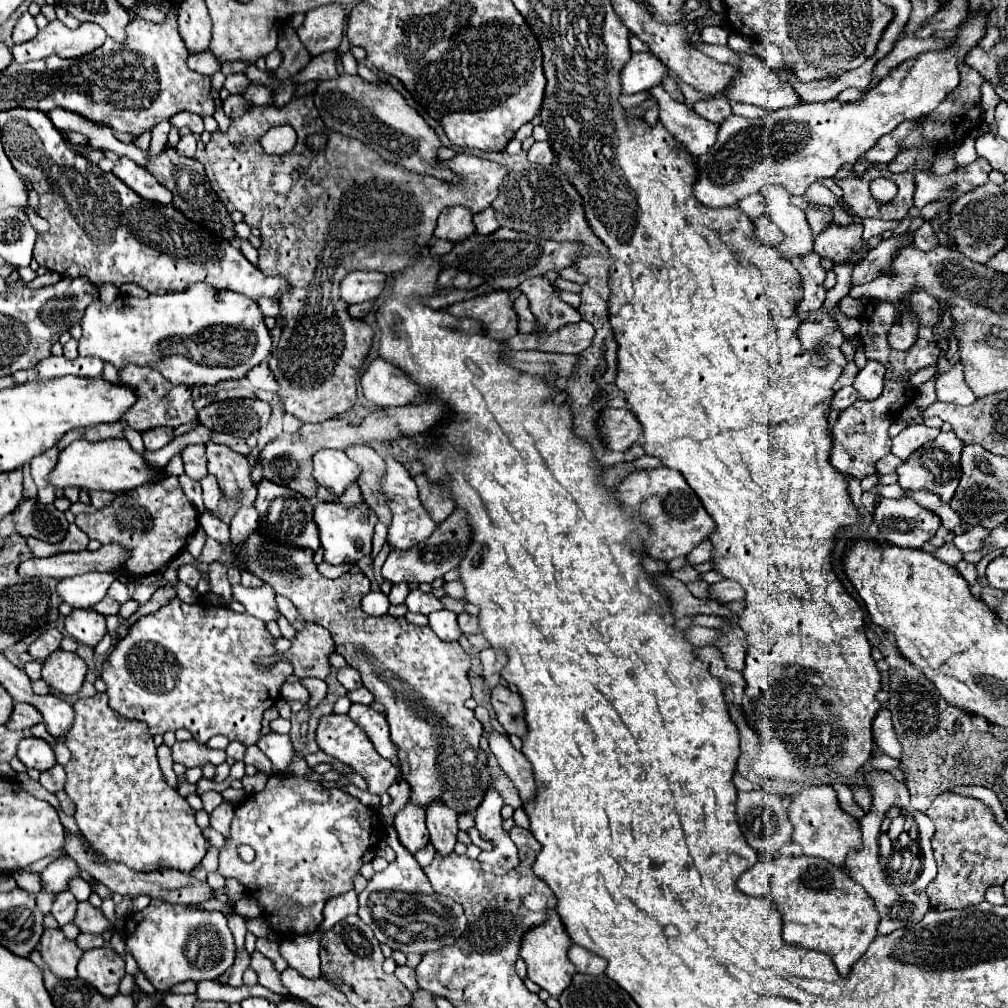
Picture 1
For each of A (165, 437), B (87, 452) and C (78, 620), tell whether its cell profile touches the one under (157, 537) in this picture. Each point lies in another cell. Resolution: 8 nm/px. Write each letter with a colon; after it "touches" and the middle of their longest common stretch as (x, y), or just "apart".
A: apart
B: touches (141, 485)
C: apart

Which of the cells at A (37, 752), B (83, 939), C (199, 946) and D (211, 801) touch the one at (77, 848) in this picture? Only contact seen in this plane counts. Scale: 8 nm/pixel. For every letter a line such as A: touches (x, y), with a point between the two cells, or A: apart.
A: apart
B: apart
C: touches (174, 902)
D: apart

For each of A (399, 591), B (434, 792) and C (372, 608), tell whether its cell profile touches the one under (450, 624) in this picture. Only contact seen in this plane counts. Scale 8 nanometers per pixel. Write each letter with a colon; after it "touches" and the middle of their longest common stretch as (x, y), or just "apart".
A: apart
B: touches (439, 637)
C: apart

